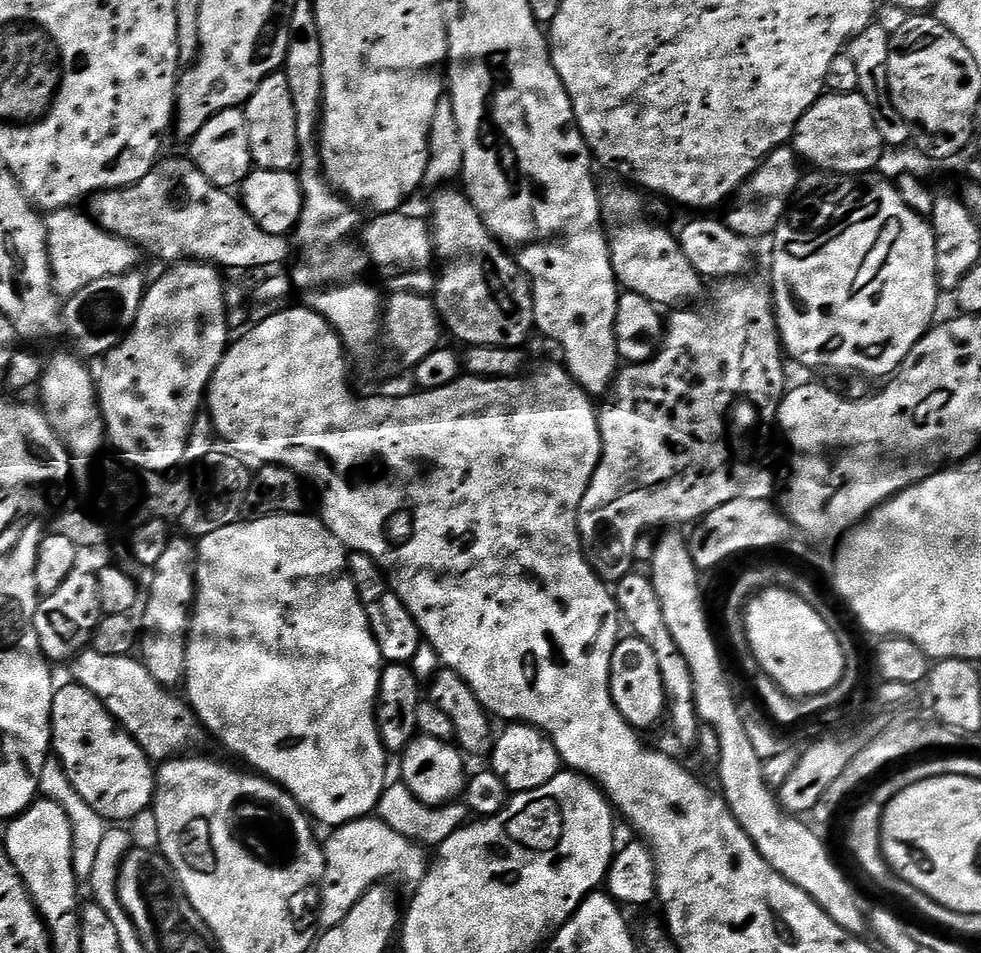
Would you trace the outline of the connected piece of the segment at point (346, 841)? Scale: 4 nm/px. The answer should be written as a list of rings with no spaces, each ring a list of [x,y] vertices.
[[[365,818],[355,820],[349,824],[339,825],[336,832],[327,841],[323,841],[324,849],[324,878],[320,886],[320,911],[318,920],[324,928],[333,928],[350,914],[350,910],[355,906],[371,888],[391,881],[391,876],[396,880],[405,880],[409,886],[415,886],[423,880],[424,875],[430,867],[429,857],[424,857],[425,849],[417,844],[415,840],[407,840],[398,830],[390,830],[386,822],[379,818]]]

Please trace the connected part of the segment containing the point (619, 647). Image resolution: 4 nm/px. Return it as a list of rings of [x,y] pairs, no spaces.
[[[628,634],[617,640],[610,662],[610,694],[614,706],[618,706],[618,714],[622,714],[631,728],[645,730],[665,719],[666,694],[662,686],[662,673],[658,671],[654,650],[650,650],[642,638]]]

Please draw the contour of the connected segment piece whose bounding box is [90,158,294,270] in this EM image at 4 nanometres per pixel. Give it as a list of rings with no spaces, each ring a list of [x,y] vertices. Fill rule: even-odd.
[[[164,158],[137,184],[95,193],[90,200],[92,203],[90,216],[98,227],[104,228],[112,236],[120,236],[141,249],[144,247],[146,251],[161,256],[162,259],[168,260],[167,262],[198,260],[224,270],[227,268],[243,270],[254,266],[284,266],[288,255],[292,250],[294,252],[289,237],[266,234],[266,230],[262,230],[262,226],[258,226],[258,222],[250,218],[243,203],[237,197],[235,200],[232,195],[229,189],[212,184],[210,178],[206,178],[206,174],[202,174],[202,170],[198,170],[191,159]]]

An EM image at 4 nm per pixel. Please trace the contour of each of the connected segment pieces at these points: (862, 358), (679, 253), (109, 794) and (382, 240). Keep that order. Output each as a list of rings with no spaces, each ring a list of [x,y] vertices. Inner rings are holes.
[[[812,174],[816,176],[805,175],[800,181],[799,188],[796,189],[795,196],[792,197],[787,212],[784,213],[780,224],[771,237],[772,243],[772,276],[770,275],[770,285],[773,291],[774,309],[776,316],[776,327],[780,333],[780,342],[783,351],[789,357],[792,356],[804,368],[833,368],[836,372],[844,372],[843,374],[859,374],[869,378],[875,376],[884,376],[883,378],[891,377],[899,372],[904,359],[910,354],[910,350],[914,350],[914,346],[928,333],[929,328],[933,327],[936,316],[936,303],[940,300],[942,289],[938,281],[936,281],[936,243],[934,242],[934,234],[932,233],[932,225],[927,219],[918,214],[914,214],[914,210],[910,210],[910,206],[906,206],[906,202],[902,202],[902,194],[898,194],[895,183],[891,179],[883,180],[882,177],[876,176],[880,174],[861,174],[859,176],[837,176],[835,174]]]
[[[612,184],[600,192],[600,218],[604,221],[617,285],[625,293],[641,295],[655,306],[684,306],[695,301],[692,299],[703,290],[705,281],[700,272],[694,270],[690,258],[686,258],[679,239],[648,217],[641,193],[635,187],[620,184]]]
[[[67,682],[55,689],[52,698],[52,748],[54,756],[60,760],[74,790],[81,798],[89,803],[101,816],[136,816],[140,808],[149,807],[150,801],[156,794],[156,768],[148,755],[128,736],[128,731],[122,728],[119,722],[111,716],[90,690],[81,684]]]
[[[407,211],[382,212],[373,215],[368,225],[365,223],[362,251],[376,267],[378,275],[392,292],[431,293],[437,285],[437,277],[432,274],[434,263],[433,231],[427,219],[407,216]]]

